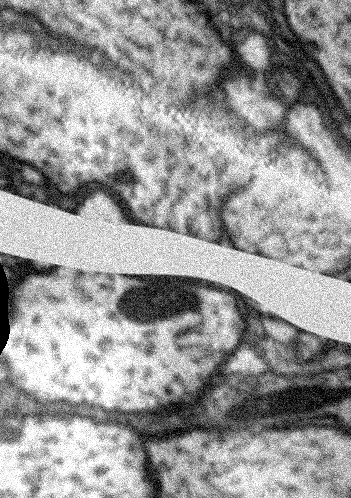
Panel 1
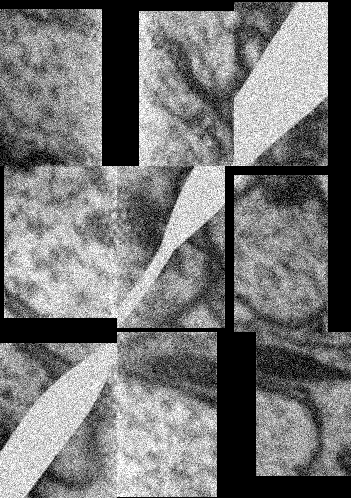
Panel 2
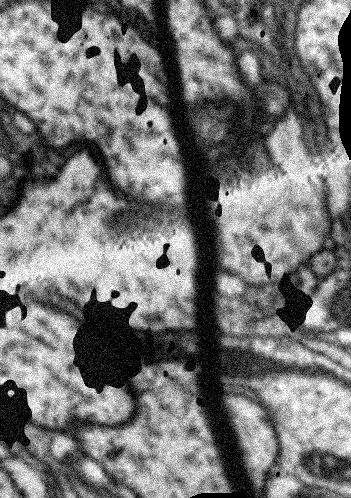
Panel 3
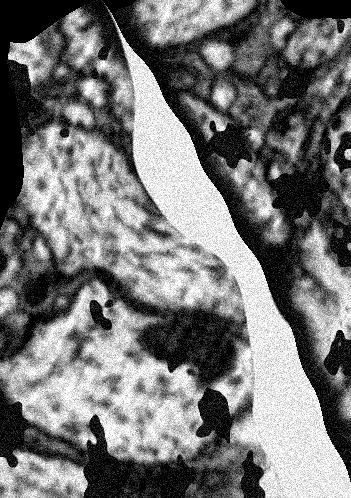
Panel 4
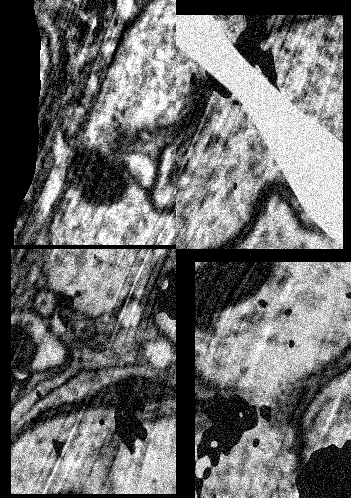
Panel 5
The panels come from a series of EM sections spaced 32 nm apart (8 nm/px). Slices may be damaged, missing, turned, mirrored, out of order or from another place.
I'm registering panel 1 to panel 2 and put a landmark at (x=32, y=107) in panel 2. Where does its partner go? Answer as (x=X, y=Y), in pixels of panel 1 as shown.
(x=69, y=140)

